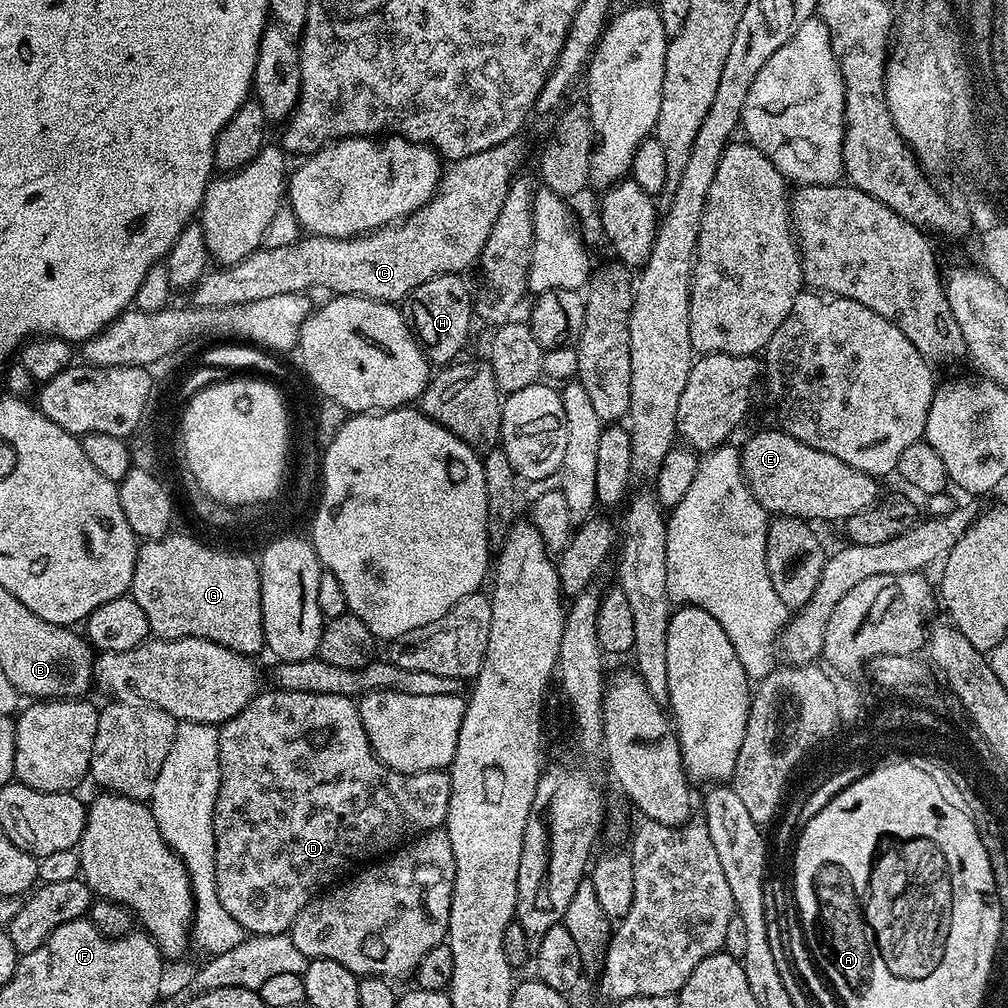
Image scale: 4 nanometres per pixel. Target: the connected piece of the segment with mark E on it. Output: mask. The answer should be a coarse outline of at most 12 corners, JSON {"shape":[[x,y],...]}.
{"shape":[[782,430],[740,449],[769,514],[849,520],[877,477]]}

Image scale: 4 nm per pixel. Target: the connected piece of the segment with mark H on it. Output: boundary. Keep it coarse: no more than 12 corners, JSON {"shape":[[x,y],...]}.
{"shape":[[460,274],[406,298],[406,319],[436,366],[457,359],[474,321]]}

